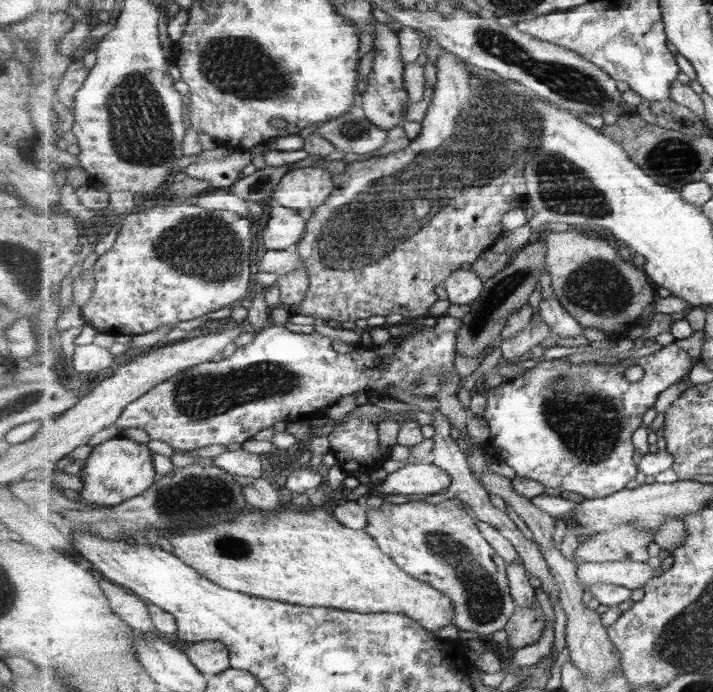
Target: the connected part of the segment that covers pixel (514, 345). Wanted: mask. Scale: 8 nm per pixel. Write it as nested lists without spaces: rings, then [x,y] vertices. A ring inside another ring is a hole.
[[[530,321],[529,324],[519,331],[512,338],[502,341],[500,350],[502,352],[502,361],[500,364],[515,363],[519,356],[523,356],[525,352],[529,352],[533,346],[541,344],[543,340],[547,340],[552,336],[551,327],[545,321]]]

